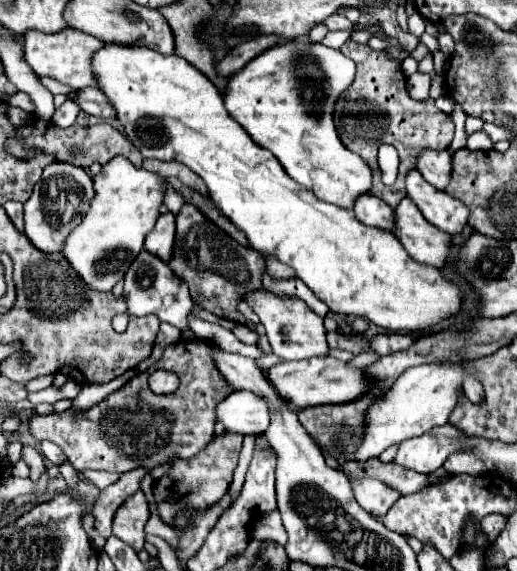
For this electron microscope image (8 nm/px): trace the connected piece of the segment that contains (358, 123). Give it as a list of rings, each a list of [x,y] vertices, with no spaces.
[[[352,38],[340,48],[344,56],[352,58],[356,64],[356,76],[350,88],[334,104],[334,126],[342,144],[362,156],[374,172],[374,178],[380,180],[382,172],[376,162],[380,144],[392,144],[400,154],[398,180],[392,186],[374,186],[372,194],[390,204],[398,206],[406,198],[406,174],[414,168],[414,160],[422,150],[446,150],[454,138],[454,122],[450,116],[436,110],[434,100],[416,102],[408,96],[406,78],[400,70],[400,62],[392,60],[384,52],[372,50],[368,44],[358,44]]]

